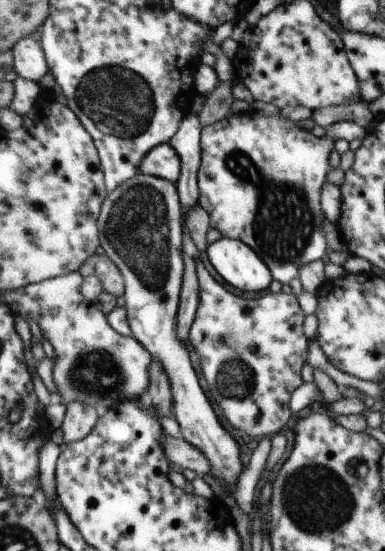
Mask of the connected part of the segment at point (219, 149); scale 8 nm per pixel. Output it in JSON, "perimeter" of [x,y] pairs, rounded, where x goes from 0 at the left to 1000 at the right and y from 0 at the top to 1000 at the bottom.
{"perimeter":[[[657,200],[597,205],[519,232],[512,368],[540,387],[548,412],[569,417],[577,430],[636,439],[688,474],[709,506],[727,515],[751,514],[774,503],[784,481],[829,472],[844,459],[844,434],[829,419],[836,385],[829,379],[829,343],[844,328],[849,303],[857,303],[849,281],[865,270],[865,256],[943,252],[953,236],[891,218],[852,229],[836,249],[818,249],[805,236],[787,238],[727,209],[681,212]]]}

